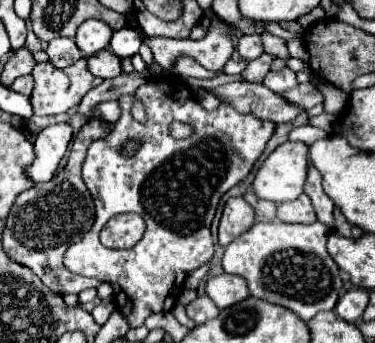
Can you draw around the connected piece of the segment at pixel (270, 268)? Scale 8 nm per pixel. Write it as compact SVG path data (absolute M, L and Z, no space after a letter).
M319 221L311 225L255 223L227 245L223 269L247 279L253 297L287 307L303 321L309 321L319 311L331 311L343 287L339 267L327 253L327 235L329 229Z

